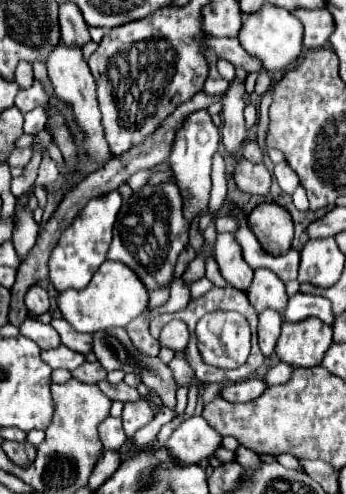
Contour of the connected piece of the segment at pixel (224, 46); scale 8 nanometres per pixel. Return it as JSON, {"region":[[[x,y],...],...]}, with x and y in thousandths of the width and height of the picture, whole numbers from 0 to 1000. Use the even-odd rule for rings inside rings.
{"region":[[[601,77],[595,89],[636,117],[671,126],[682,138],[705,138],[717,150],[723,146],[740,146],[740,150],[751,146],[751,126],[740,126],[740,117],[717,113],[682,77]]]}

